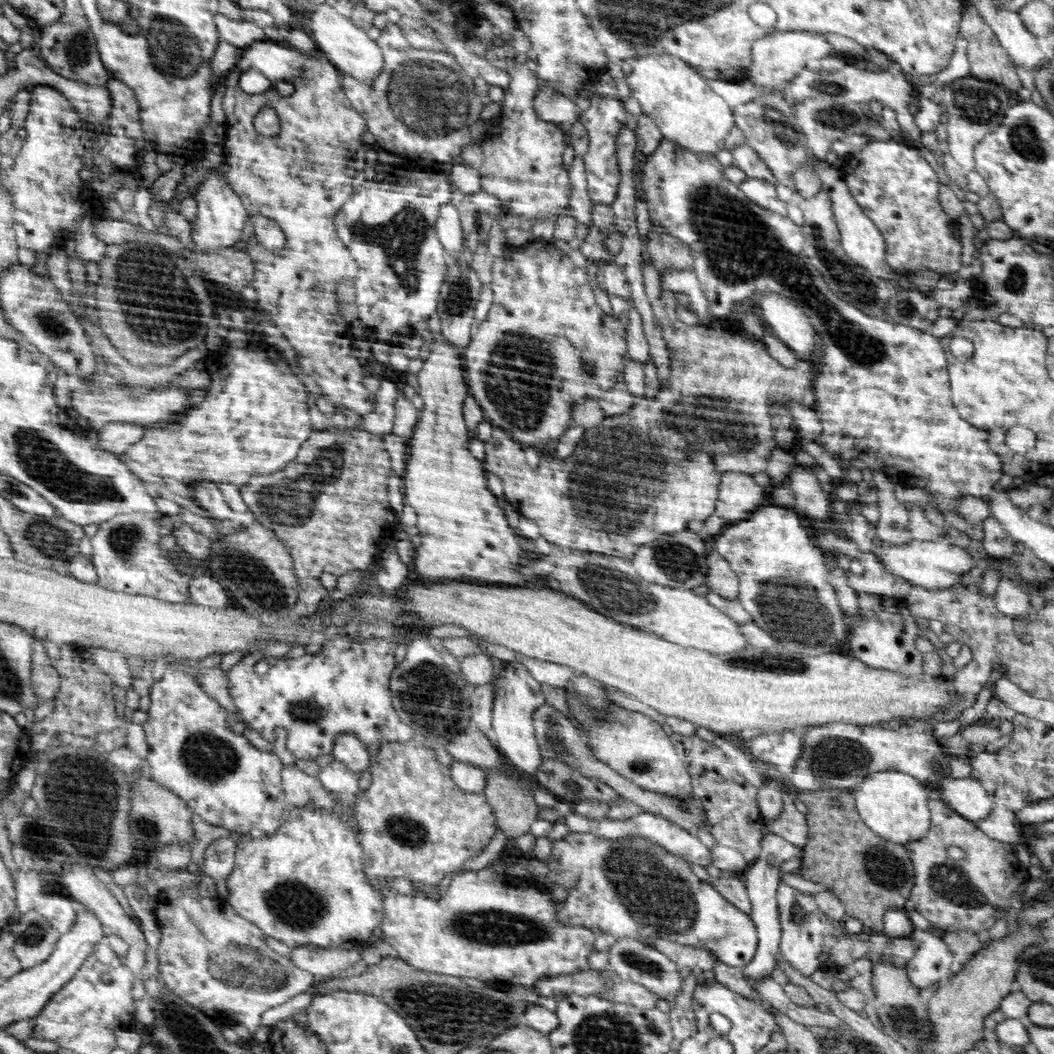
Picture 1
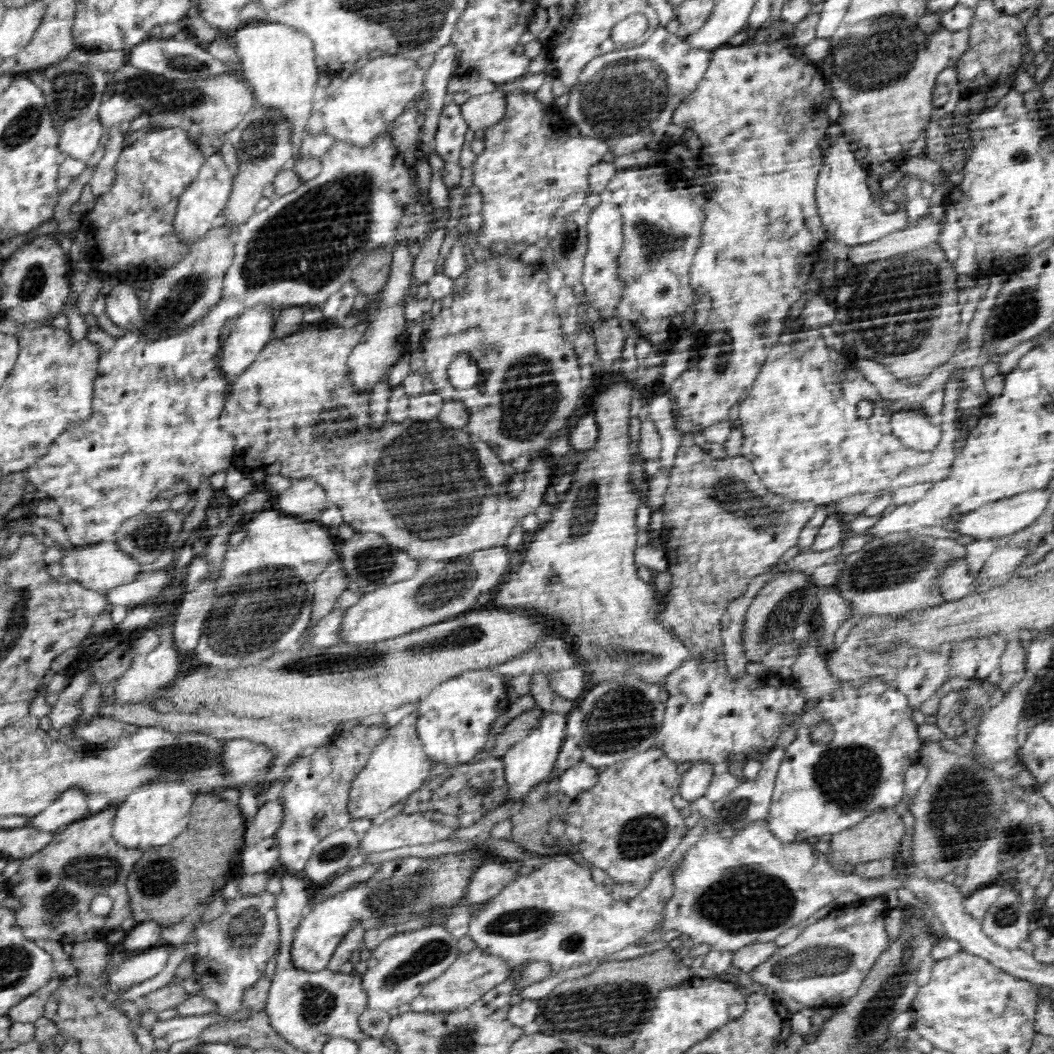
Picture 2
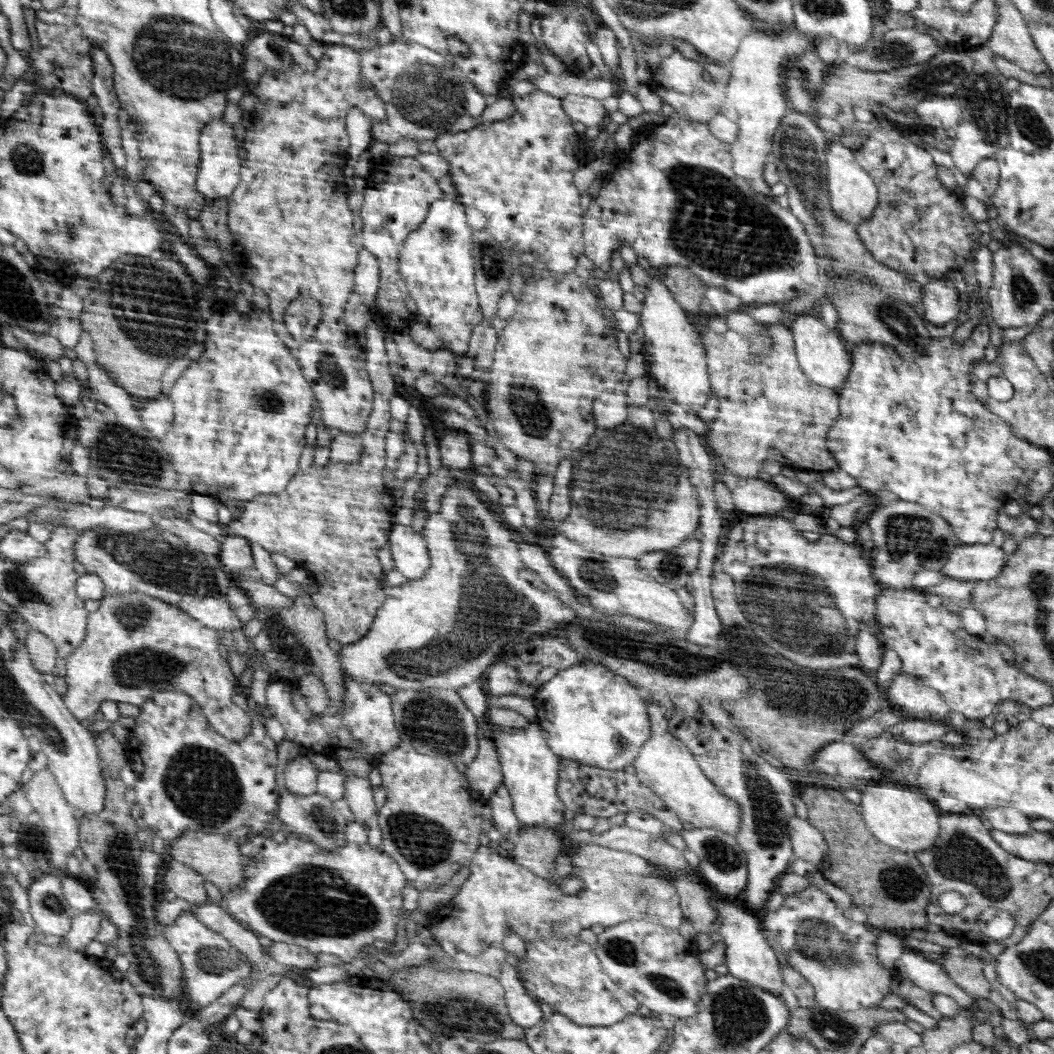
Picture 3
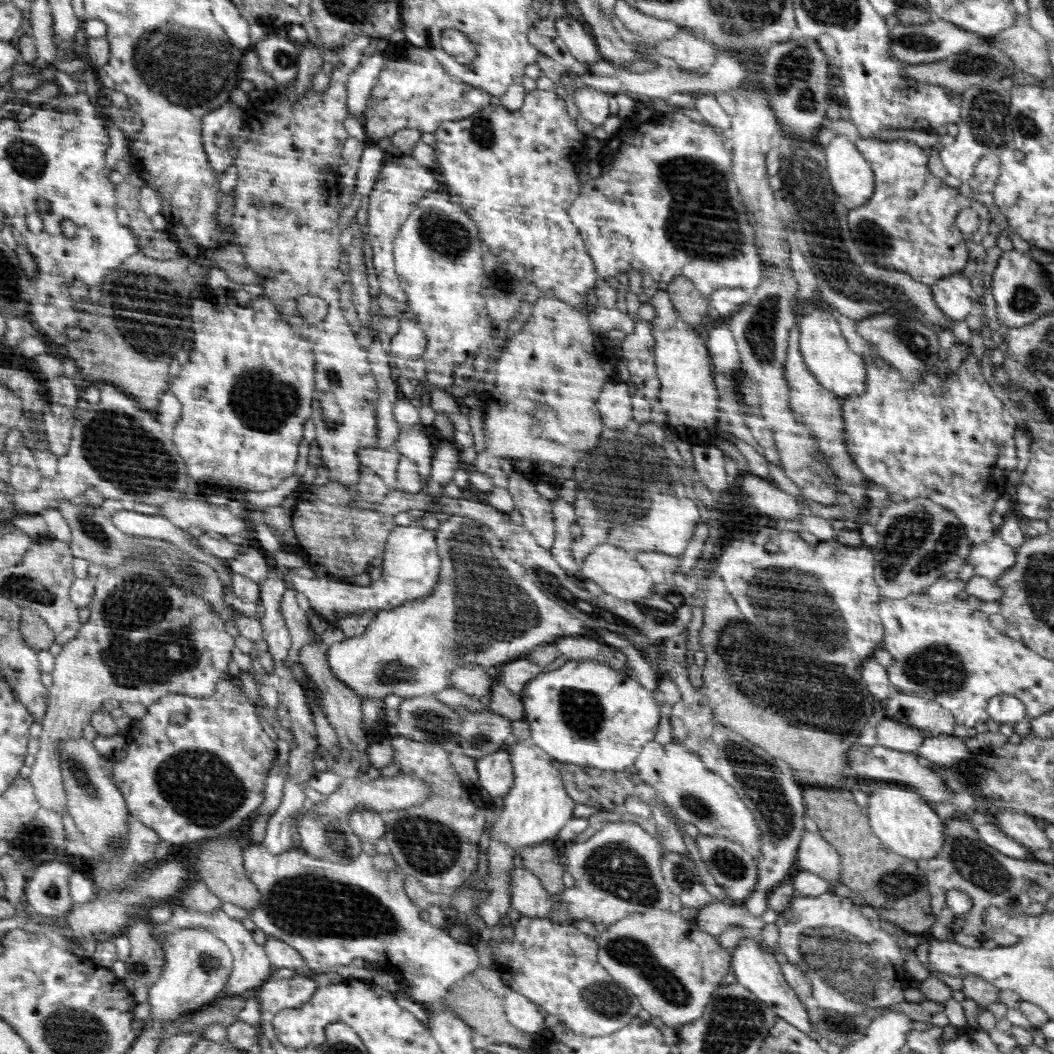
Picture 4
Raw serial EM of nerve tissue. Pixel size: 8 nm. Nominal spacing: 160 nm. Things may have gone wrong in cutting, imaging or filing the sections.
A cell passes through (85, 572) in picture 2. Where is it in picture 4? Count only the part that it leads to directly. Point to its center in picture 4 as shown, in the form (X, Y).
(990, 560)

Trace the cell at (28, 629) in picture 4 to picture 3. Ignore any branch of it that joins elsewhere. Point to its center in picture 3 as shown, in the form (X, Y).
(42, 652)

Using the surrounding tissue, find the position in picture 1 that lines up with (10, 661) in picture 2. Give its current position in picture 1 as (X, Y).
(1036, 658)

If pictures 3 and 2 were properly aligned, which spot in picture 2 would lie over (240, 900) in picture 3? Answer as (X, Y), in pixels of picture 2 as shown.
(813, 900)

